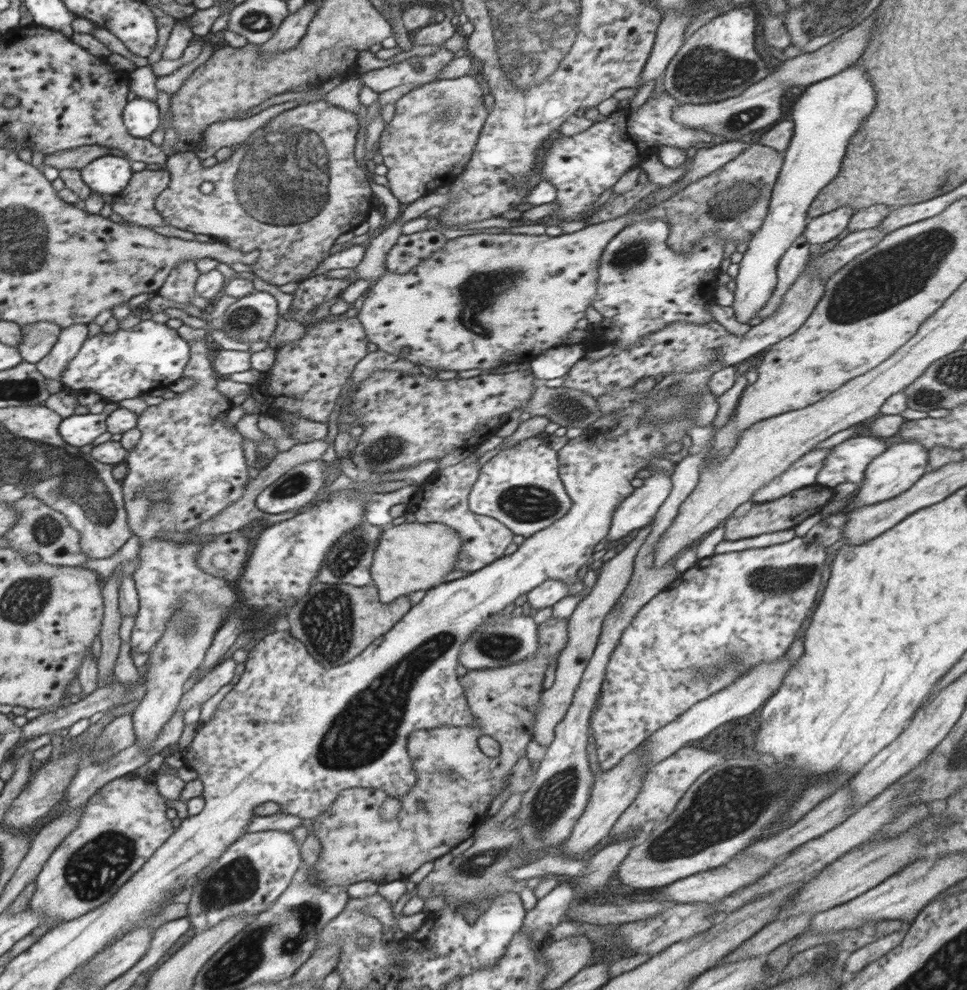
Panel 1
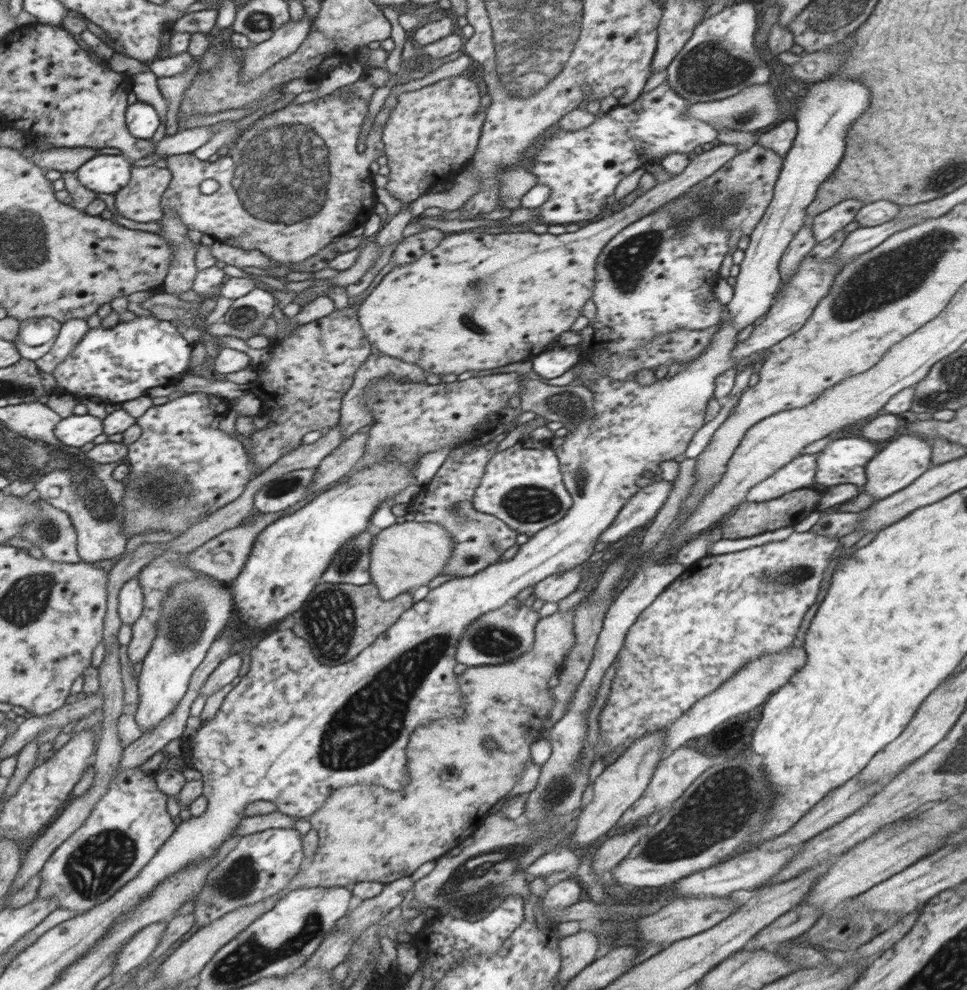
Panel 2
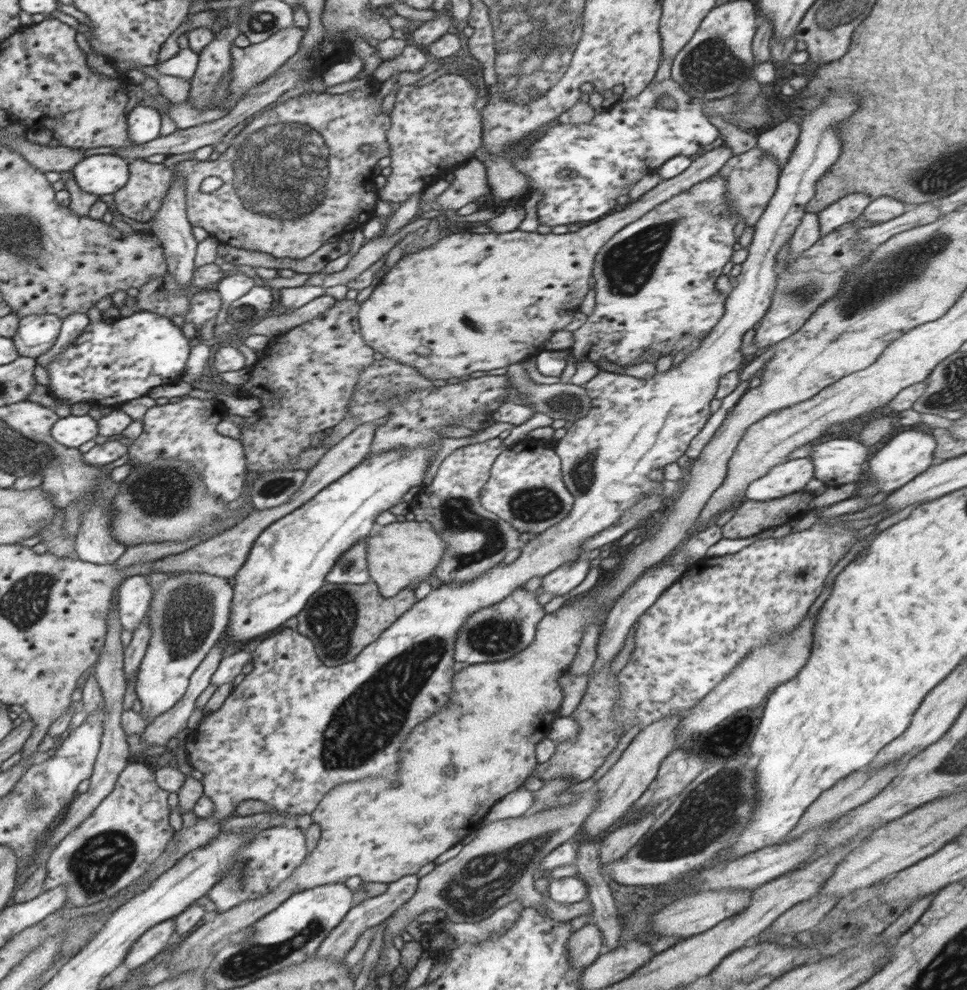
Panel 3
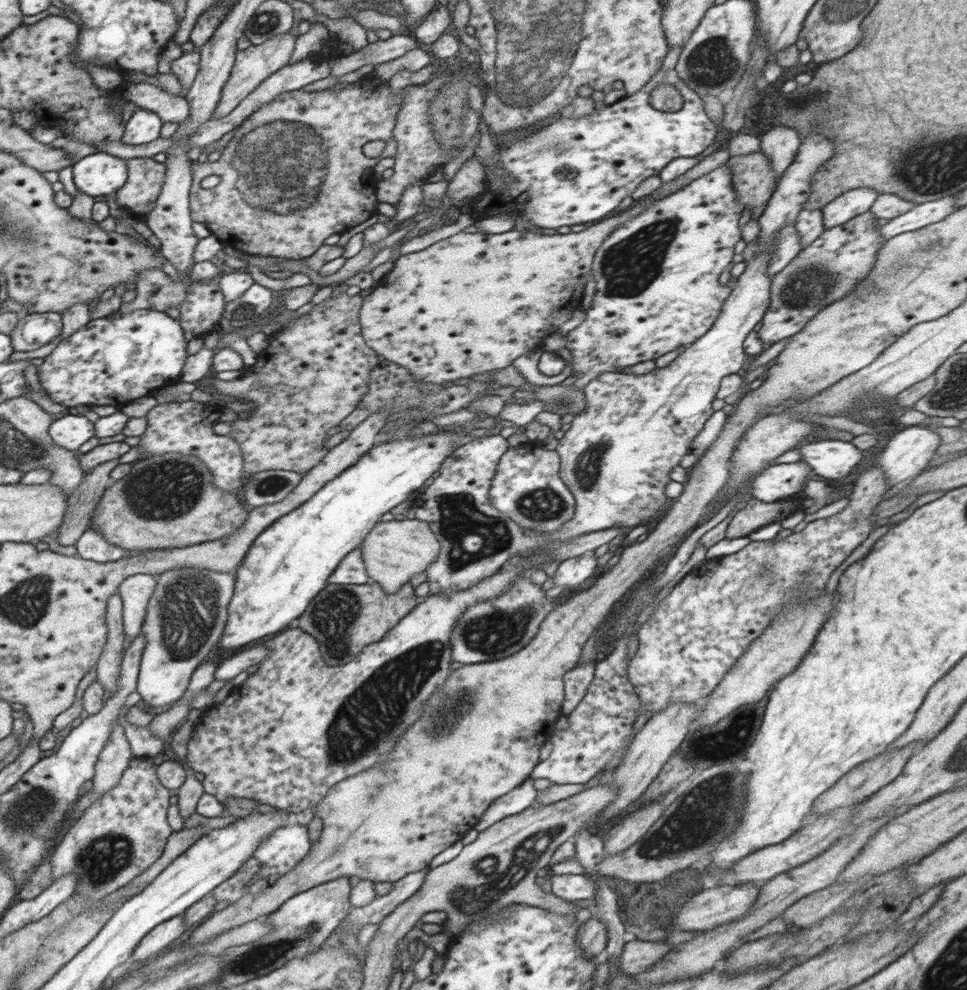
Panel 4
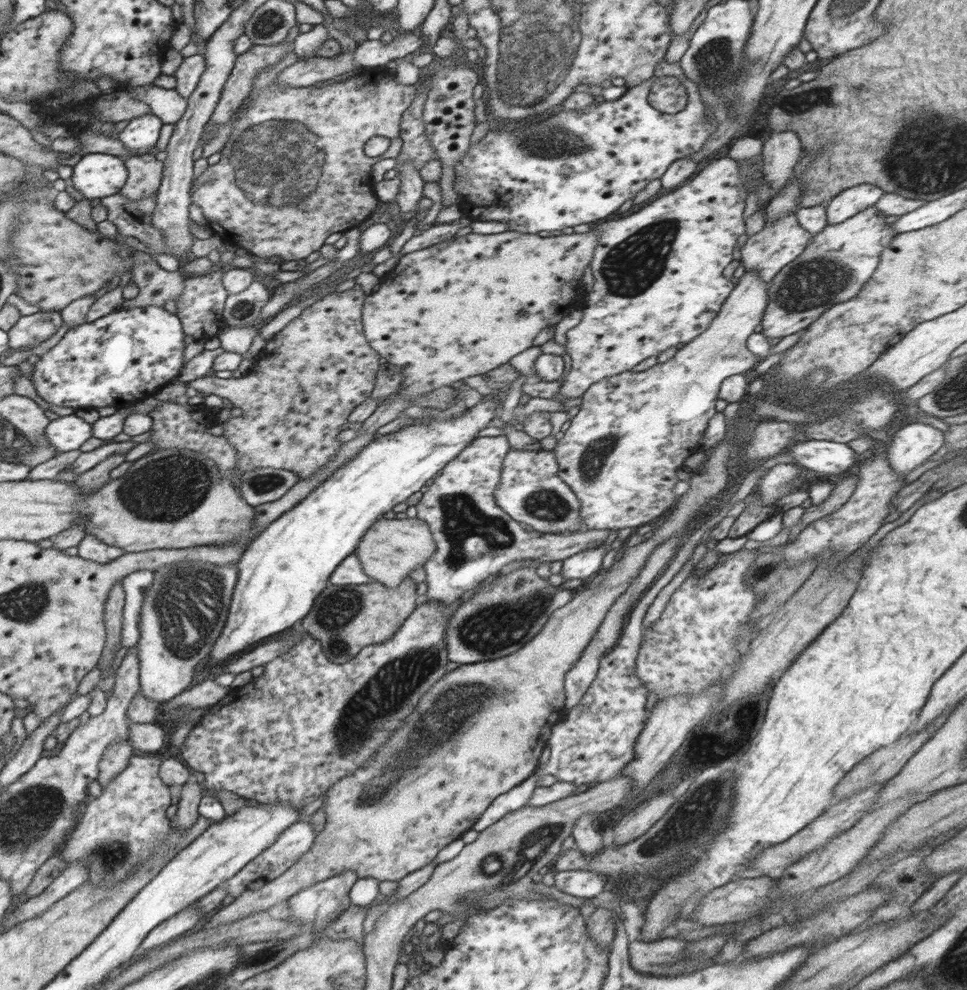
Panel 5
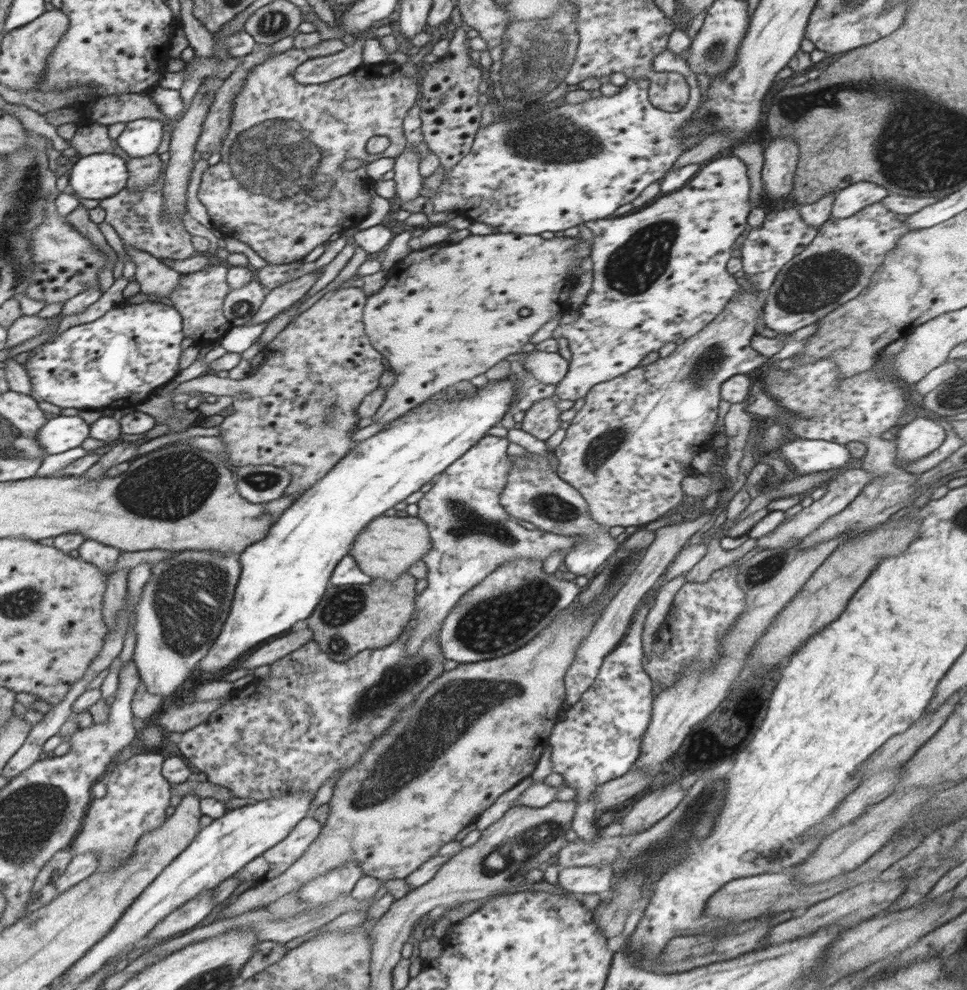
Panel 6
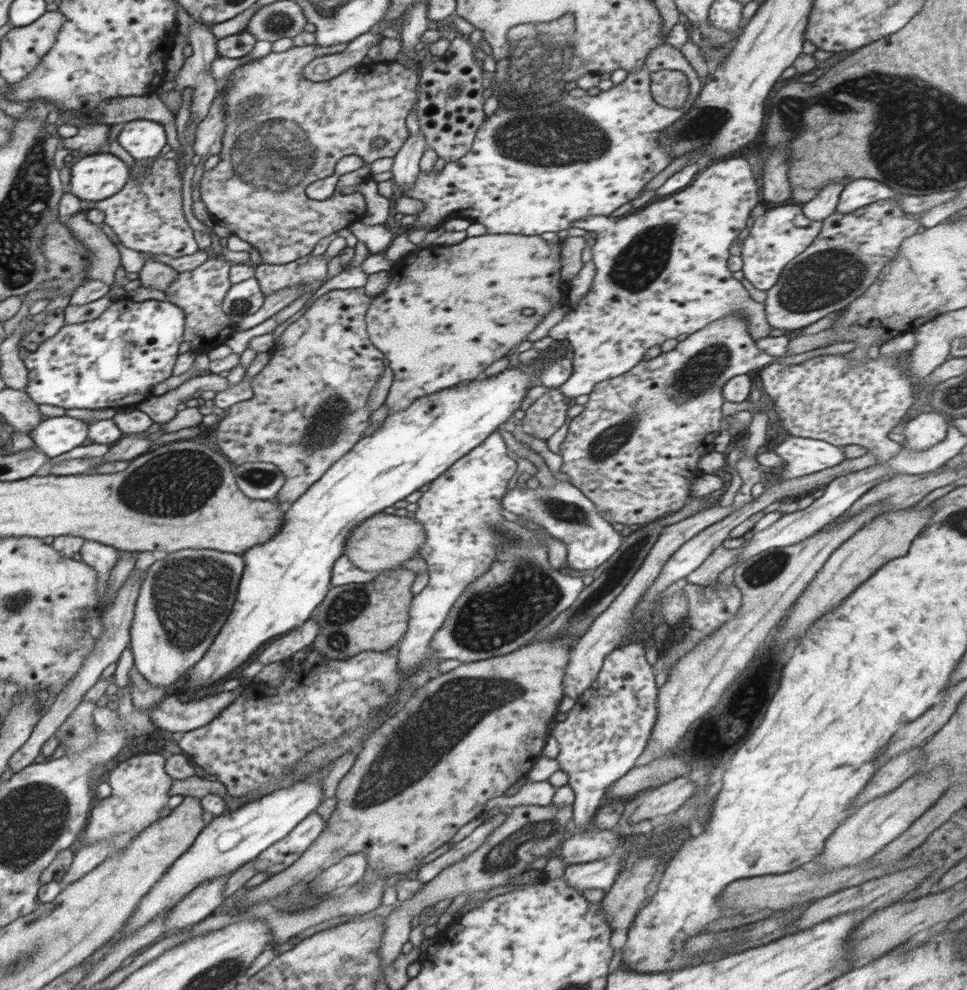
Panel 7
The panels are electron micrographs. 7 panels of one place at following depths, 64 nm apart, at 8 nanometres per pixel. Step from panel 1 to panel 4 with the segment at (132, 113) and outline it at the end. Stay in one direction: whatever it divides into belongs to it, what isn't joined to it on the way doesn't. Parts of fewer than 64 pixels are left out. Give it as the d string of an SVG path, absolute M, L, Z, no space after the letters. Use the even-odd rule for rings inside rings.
M139 108L126 125L122 142L132 146L141 146L150 143L160 136L162 118L154 112Z

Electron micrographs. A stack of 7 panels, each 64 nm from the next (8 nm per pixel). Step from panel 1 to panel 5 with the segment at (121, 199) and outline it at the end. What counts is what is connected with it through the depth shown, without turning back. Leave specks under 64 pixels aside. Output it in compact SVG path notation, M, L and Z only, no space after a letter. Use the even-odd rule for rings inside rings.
M153 153L132 155L126 159L130 179L127 187L124 187L120 194L126 196L130 201L143 200L148 196L156 195L162 186L166 165L157 160Z

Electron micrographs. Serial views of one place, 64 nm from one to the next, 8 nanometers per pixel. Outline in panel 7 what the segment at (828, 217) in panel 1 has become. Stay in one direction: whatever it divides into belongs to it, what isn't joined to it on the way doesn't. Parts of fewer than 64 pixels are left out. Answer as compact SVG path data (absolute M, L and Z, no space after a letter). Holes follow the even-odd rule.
M857 178L842 190L836 211L850 213L878 200L894 199L897 193L883 182L871 178Z

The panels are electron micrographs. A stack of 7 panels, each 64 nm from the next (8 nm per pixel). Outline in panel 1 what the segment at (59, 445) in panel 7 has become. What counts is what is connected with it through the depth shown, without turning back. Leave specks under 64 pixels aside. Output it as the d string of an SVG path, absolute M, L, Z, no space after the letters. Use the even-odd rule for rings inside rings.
M104 411L100 414L74 413L60 423L59 434L70 446L86 446L106 432L106 415Z

